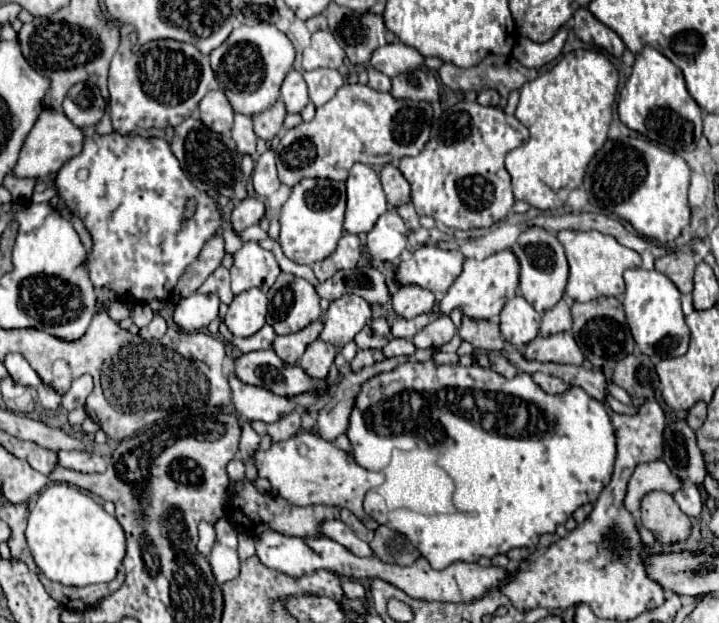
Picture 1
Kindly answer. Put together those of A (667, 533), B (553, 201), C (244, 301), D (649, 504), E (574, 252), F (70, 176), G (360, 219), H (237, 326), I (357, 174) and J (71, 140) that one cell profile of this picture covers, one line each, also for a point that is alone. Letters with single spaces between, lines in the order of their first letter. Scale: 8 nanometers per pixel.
A D
B
C H
E
F
G I
J

